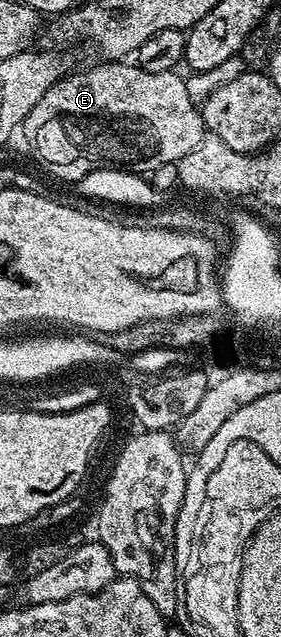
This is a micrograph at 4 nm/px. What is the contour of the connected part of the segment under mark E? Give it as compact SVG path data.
M126 60L99 63L79 74L67 73L55 86L48 88L20 127L21 133L26 133L27 144L52 177L77 184L82 177L98 169L118 169L146 176L149 170L173 167L200 144L204 136L202 116L199 107L189 98L181 73L148 72Z

